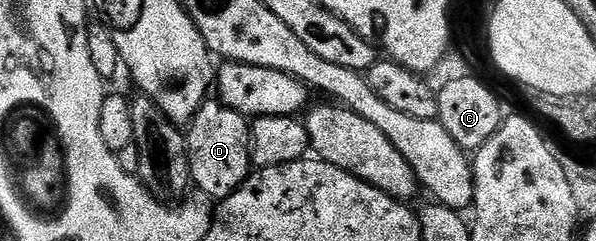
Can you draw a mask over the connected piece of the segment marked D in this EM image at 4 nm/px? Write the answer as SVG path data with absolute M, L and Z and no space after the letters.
M208 100L203 103L203 107L191 117L189 125L185 130L187 140L187 159L189 160L189 172L194 189L202 197L208 200L222 200L229 197L231 193L238 190L239 185L250 178L253 173L253 163L251 161L251 122L243 115L233 112L223 102L218 100Z

